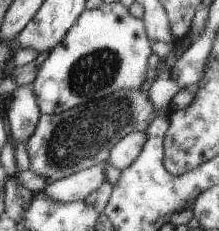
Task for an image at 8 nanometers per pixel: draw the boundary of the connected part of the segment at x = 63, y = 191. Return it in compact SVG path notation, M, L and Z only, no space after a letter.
M96 163L91 167L49 183L42 193L50 200L61 203L82 201L104 180L104 168L101 163Z

